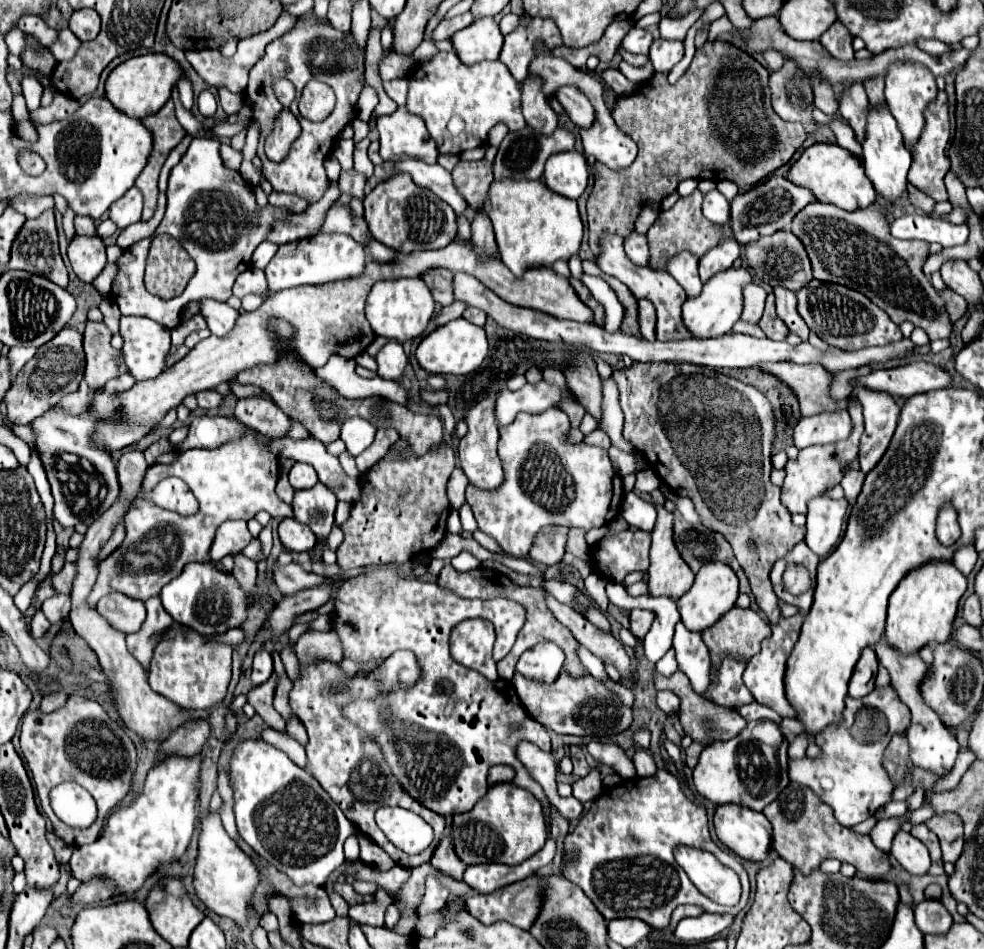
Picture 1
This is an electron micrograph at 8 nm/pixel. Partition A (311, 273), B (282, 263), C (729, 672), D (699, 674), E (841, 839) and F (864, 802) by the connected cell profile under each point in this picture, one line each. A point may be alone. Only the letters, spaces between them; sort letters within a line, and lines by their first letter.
A B
C
D
E
F

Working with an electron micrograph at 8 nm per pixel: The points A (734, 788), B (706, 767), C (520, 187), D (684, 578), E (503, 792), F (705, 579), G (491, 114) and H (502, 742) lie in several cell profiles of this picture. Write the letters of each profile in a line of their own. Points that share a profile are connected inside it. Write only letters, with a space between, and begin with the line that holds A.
A B
C
D
E
F
G
H

